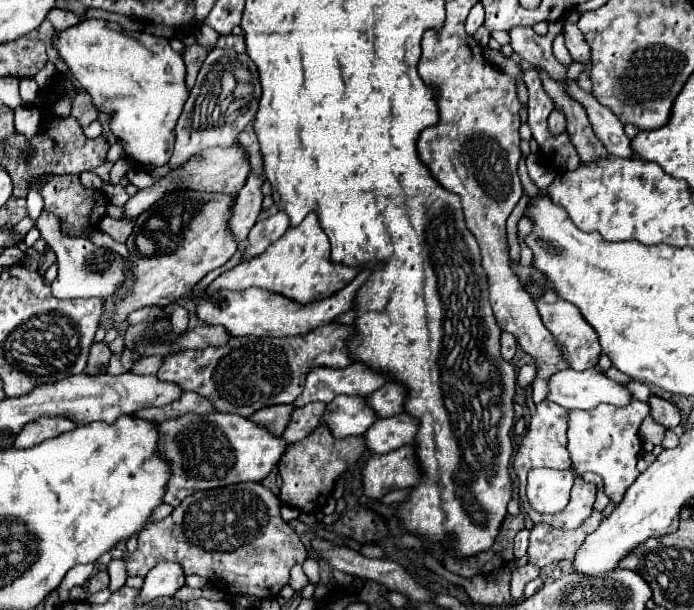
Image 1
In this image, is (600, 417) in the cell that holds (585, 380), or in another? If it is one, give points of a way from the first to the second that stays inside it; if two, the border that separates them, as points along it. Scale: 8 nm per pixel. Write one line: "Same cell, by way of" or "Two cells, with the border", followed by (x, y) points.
Two cells, with the border (569, 410), (590, 410), (595, 409), (599, 404), (617, 405), (617, 408), (623, 408), (623, 406), (627, 405), (631, 401), (631, 398), (633, 397)

